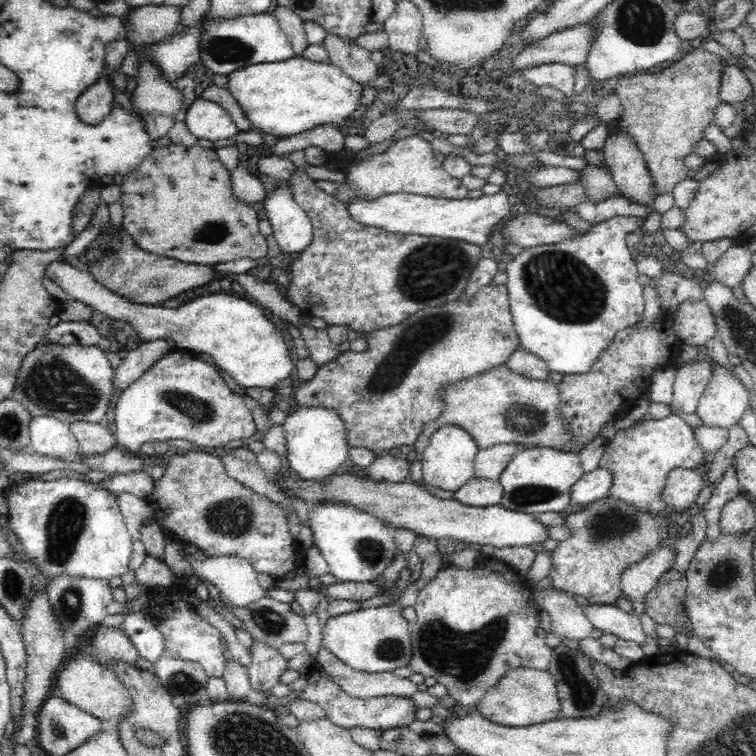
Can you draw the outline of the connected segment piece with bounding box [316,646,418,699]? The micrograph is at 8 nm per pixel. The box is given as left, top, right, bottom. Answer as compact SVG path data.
M320 646L316 666L330 675L352 698L374 699L379 697L408 697L414 695L417 686L408 678L400 678L392 672L367 673L344 664L326 648Z

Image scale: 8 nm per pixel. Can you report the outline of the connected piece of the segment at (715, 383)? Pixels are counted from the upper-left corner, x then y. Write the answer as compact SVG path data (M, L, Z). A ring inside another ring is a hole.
M721 365L712 366L710 382L706 384L704 394L695 410L703 426L730 429L740 423L750 402L750 393L746 387Z

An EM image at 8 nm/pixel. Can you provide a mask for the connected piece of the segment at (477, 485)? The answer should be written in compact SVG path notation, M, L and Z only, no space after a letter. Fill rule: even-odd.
M472 478L454 492L453 500L466 506L487 507L501 504L503 489L499 481Z

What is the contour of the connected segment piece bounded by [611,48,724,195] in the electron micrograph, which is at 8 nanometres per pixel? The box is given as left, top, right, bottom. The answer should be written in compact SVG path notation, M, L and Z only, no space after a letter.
M696 48L696 52L685 54L675 63L671 62L669 67L666 65L661 72L624 76L612 84L612 91L618 95L624 110L620 118L611 124L611 128L627 134L636 143L652 177L656 195L670 194L678 182L691 177L692 172L686 168L686 159L696 152L696 144L704 139L704 130L713 122L716 107L720 104L719 92L724 74L722 61L720 56L712 56L705 49Z

